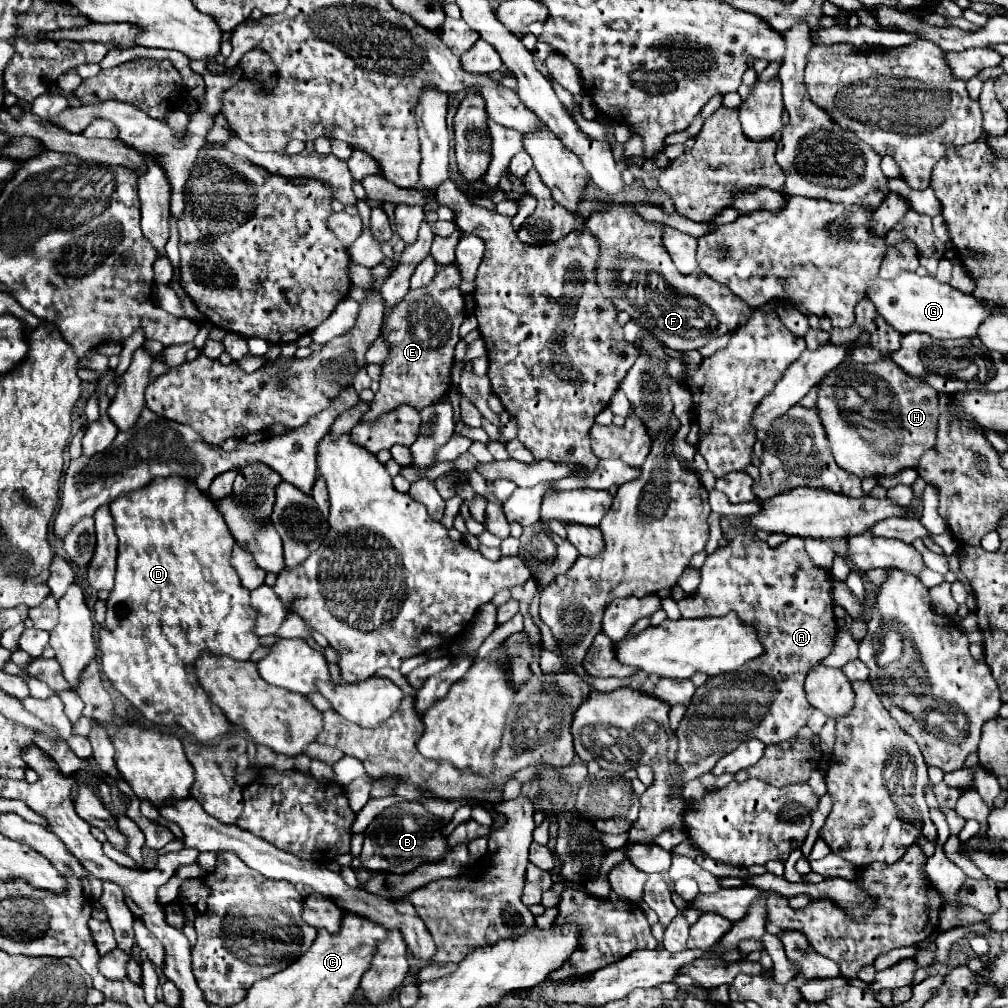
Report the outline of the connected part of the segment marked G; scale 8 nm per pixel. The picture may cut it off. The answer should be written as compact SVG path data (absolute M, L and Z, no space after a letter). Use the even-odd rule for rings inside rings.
M902 272L892 280L868 280L866 298L876 306L876 312L886 320L886 324L900 334L926 332L938 340L976 338L976 328L990 316L972 294L954 290L950 284L942 284L932 276L918 276L916 272Z

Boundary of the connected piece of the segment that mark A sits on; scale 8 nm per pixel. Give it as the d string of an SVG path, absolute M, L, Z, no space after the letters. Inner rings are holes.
M744 534L730 540L726 546L718 546L700 568L702 582L698 586L698 594L694 598L686 598L678 602L678 608L684 618L704 618L704 616L724 616L728 612L736 612L746 624L758 630L760 642L764 644L764 654L756 660L750 660L732 676L710 678L704 686L696 690L688 710L676 730L678 736L678 754L676 764L682 768L680 780L672 784L672 796L682 798L682 788L686 782L706 774L716 766L716 762L736 750L744 740L758 738L764 744L780 744L784 740L792 740L800 728L806 726L808 716L812 714L812 706L806 700L804 678L806 674L818 666L834 646L836 618L834 618L834 598L832 598L832 582L830 572L812 564L804 550L804 540L790 536L778 548L770 548L766 540L758 540L754 534Z

